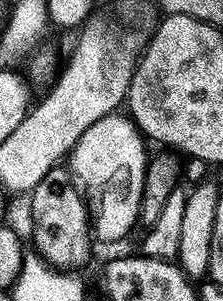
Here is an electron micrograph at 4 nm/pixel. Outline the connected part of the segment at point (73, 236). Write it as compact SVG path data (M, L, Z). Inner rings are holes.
M65 167L48 170L40 182L28 193L30 200L30 236L34 239L33 251L42 260L58 271L78 272L90 260L90 242L92 243L90 215L86 209L81 191L76 187L75 179Z

